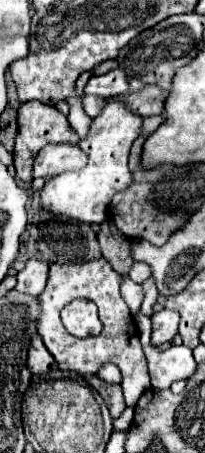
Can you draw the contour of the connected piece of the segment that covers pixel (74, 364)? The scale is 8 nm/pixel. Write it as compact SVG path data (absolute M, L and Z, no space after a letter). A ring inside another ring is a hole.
M105 258L85 262L85 264L51 264L49 268L49 280L45 290L39 294L41 314L37 318L37 332L41 334L47 350L55 358L57 366L61 370L75 370L81 376L93 376L97 370L111 362L119 366L123 374L123 396L127 406L135 406L143 390L149 386L149 374L147 374L147 360L143 358L143 350L137 336L137 326L133 322L133 316L129 312L129 306L125 304L119 286L123 282L123 276L117 274ZM87 298L93 300L99 308L99 318L103 322L103 330L99 336L91 338L75 338L67 334L65 326L61 321L60 313L63 306L67 306L71 300Z

